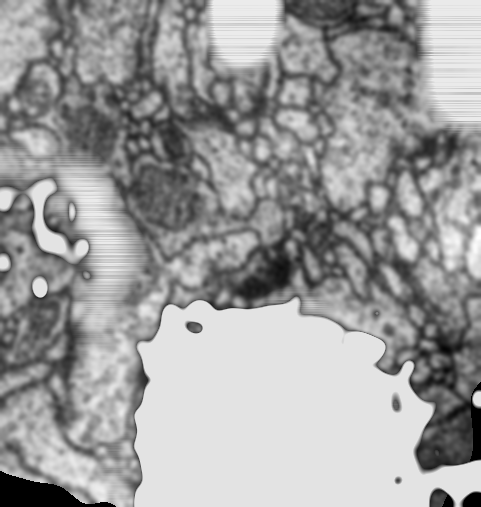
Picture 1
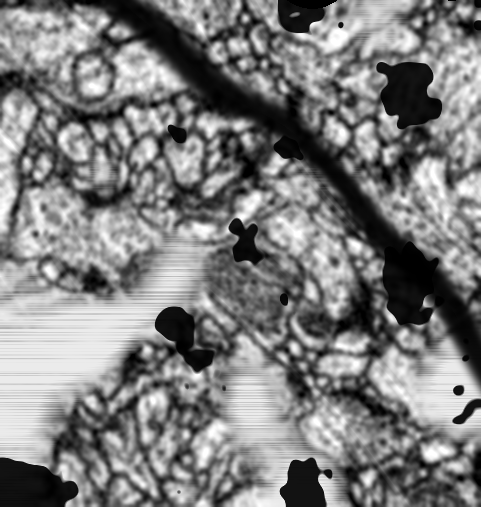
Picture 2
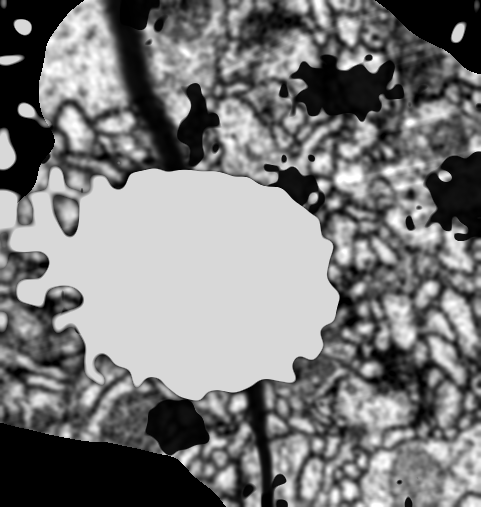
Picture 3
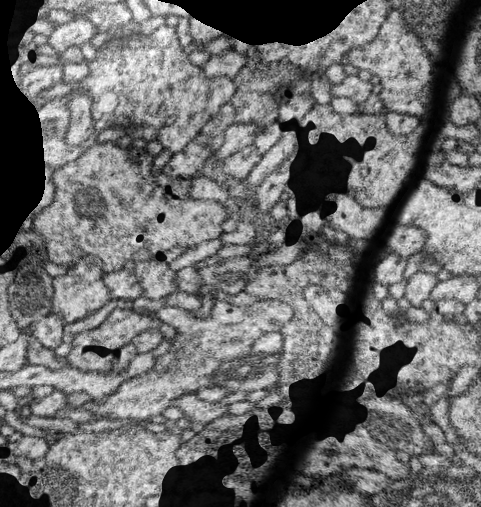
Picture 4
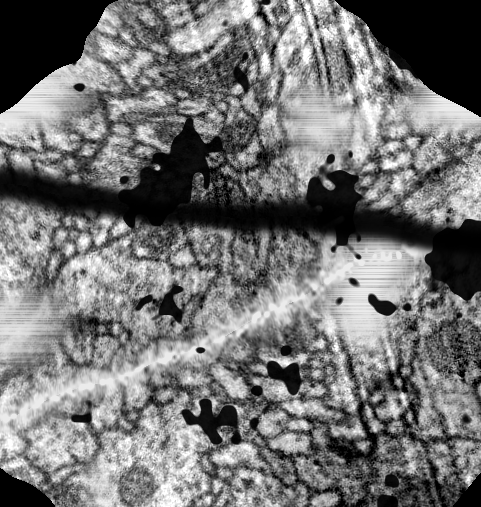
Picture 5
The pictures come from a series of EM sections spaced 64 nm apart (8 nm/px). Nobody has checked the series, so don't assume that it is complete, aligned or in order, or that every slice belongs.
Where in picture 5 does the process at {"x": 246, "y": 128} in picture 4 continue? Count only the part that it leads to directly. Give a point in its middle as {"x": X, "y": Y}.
{"x": 289, "y": 442}

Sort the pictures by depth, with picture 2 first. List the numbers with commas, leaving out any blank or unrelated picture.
2, 1, 4, 5, 3

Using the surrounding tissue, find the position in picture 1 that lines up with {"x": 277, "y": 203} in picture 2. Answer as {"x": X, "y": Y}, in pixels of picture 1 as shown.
{"x": 249, "y": 225}

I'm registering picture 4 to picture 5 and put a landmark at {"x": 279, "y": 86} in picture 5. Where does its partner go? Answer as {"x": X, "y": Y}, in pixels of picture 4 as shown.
{"x": 453, "y": 433}

